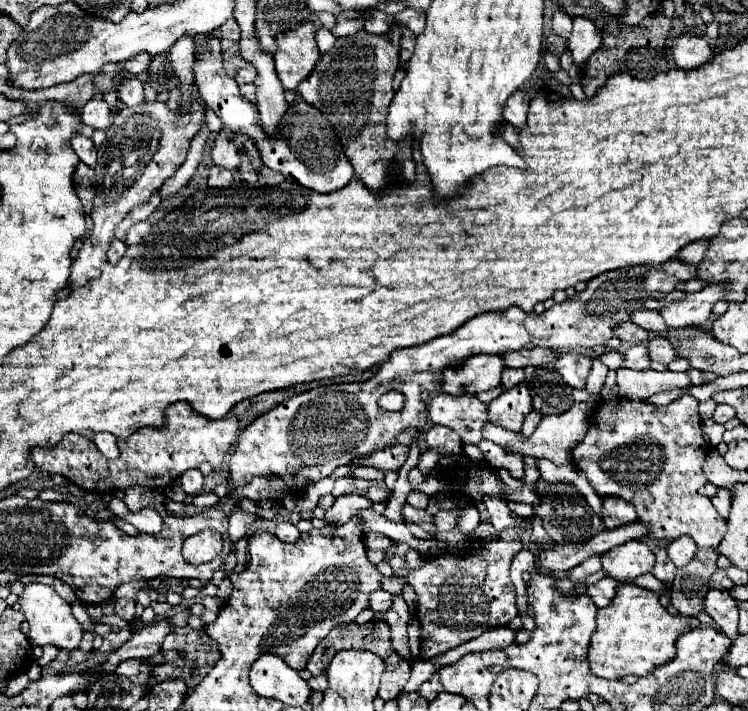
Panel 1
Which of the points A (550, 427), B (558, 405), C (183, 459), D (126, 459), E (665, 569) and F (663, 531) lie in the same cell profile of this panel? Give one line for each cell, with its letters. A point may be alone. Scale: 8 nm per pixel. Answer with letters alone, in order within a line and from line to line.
A
B
C D
E
F

